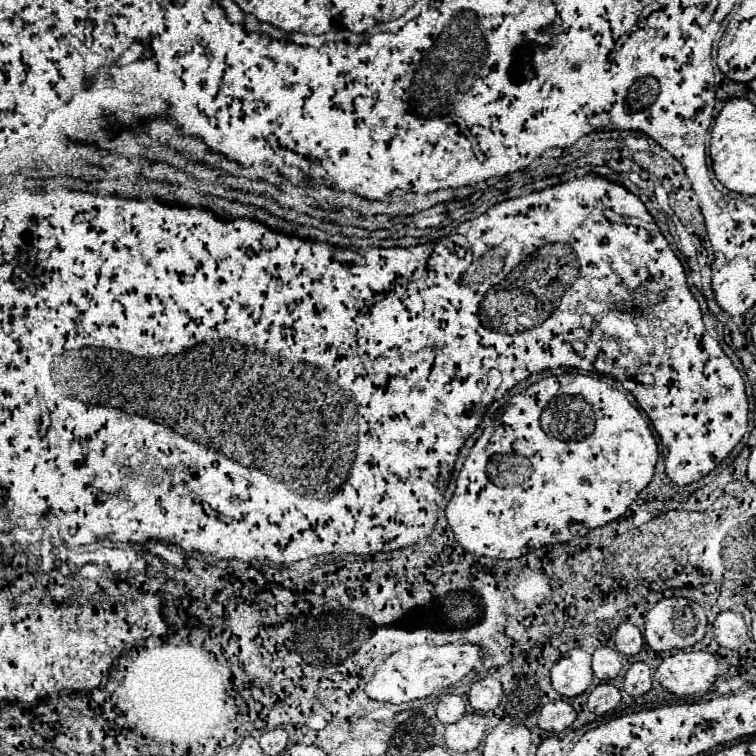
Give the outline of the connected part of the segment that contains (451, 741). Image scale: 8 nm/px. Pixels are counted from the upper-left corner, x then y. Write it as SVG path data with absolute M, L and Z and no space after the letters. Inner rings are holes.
M467 711L463 719L447 725L445 743L453 751L467 753L473 751L483 741L483 735L485 735L485 717L481 713Z

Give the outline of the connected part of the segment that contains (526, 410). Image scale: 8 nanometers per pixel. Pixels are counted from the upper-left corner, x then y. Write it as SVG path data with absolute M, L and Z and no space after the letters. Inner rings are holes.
M565 371L543 377L513 395L475 439L457 475L455 491L445 507L445 519L459 545L475 557L515 559L525 555L527 549L533 551L551 543L567 543L573 537L573 523L591 531L623 517L629 503L651 483L660 456L656 434L645 423L641 408L629 401L628 394L603 379ZM585 433L587 439L583 439L583 443L559 443L575 437L579 439ZM513 453L525 457L529 471L525 467L521 469L521 459L509 459Z

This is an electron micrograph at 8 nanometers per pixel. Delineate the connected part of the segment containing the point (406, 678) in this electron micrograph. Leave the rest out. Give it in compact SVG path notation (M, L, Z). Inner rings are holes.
M447 643L447 645L419 645L411 651L403 649L389 655L383 665L375 671L375 675L367 681L365 693L375 701L385 701L393 705L403 705L417 699L427 699L437 695L441 689L447 689L461 681L479 661L477 645L471 643ZM413 657L413 659L411 659Z

